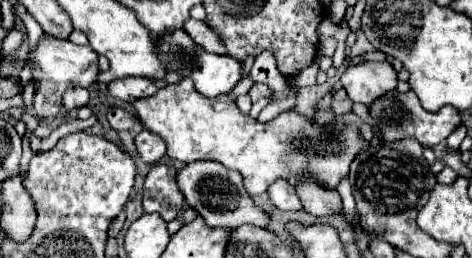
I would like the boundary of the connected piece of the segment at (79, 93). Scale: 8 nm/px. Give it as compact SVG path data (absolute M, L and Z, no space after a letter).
M74 87L74 89L66 91L66 95L64 95L64 109L68 115L74 115L86 103L88 103L88 91L82 87Z

